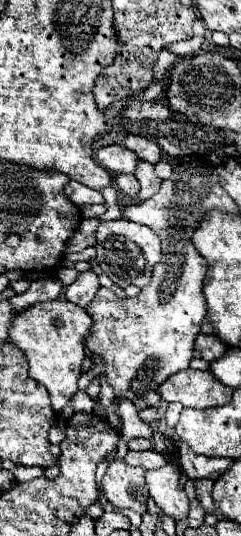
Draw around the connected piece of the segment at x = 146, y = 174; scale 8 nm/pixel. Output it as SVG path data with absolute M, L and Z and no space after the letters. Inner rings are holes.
M139 161L137 169L135 169L135 177L141 183L141 193L137 195L139 201L145 201L145 199L153 197L157 193L157 189L161 187L161 183L163 183L163 179L155 173L153 165L147 163L147 161Z

